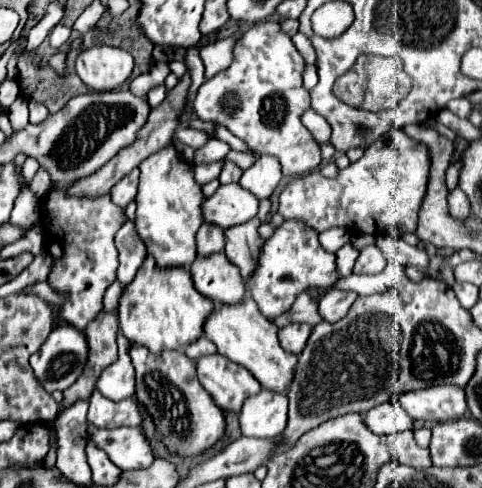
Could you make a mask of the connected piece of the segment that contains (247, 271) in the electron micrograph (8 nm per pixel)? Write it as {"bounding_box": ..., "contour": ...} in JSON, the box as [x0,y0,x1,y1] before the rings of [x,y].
{"bounding_box":[226,217,264,287],"contour":[[[254,217],[242,225],[226,229],[226,257],[240,269],[242,279],[248,287],[248,279],[258,269],[258,257],[262,253],[264,239],[258,235],[260,219]]]}

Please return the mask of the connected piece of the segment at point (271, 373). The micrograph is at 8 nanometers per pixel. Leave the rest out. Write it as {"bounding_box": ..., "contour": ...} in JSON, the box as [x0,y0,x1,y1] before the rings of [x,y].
{"bounding_box":[204,295,298,393],"contour":[[[246,295],[236,305],[222,303],[222,305],[214,307],[214,311],[210,313],[210,317],[204,323],[204,335],[218,347],[220,355],[228,357],[234,363],[244,365],[262,383],[262,387],[286,393],[286,389],[292,381],[292,373],[294,373],[294,365],[296,365],[298,357],[292,353],[286,353],[280,347],[278,327],[272,321],[268,321],[266,317],[262,317],[256,301],[250,295]]]}

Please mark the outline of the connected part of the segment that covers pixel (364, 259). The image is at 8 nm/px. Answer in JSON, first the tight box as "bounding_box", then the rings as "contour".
{"bounding_box":[354,245,386,273],"contour":[[[368,245],[360,251],[360,257],[354,265],[354,273],[380,273],[386,265],[386,257],[378,245]]]}

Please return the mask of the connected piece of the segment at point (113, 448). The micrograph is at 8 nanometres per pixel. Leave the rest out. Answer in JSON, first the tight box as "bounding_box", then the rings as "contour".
{"bounding_box":[87,422,154,471],"contour":[[[87,422],[87,432],[98,449],[104,449],[110,461],[122,471],[146,469],[154,461],[154,453],[146,443],[142,429],[118,427],[118,429],[98,429]]]}

